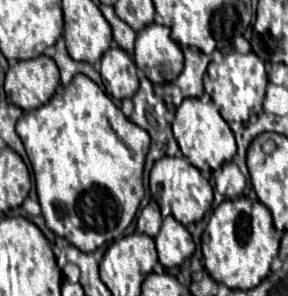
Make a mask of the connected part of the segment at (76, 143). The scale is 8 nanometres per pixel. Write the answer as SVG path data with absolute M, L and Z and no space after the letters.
M75 75L73 81L53 95L49 103L27 111L19 119L17 135L21 137L33 167L43 217L55 235L65 237L71 245L79 247L79 251L87 253L123 237L123 231L133 221L145 193L143 163L151 143L145 129L131 123L107 93L87 79L87 75Z

